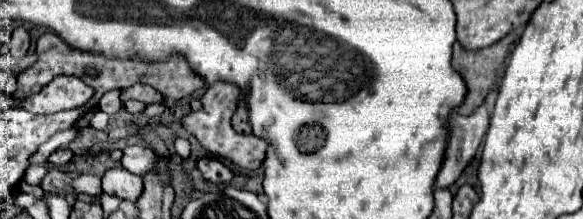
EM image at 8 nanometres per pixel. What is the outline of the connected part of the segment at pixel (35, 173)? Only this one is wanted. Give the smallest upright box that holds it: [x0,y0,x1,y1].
[24,164,48,185]

